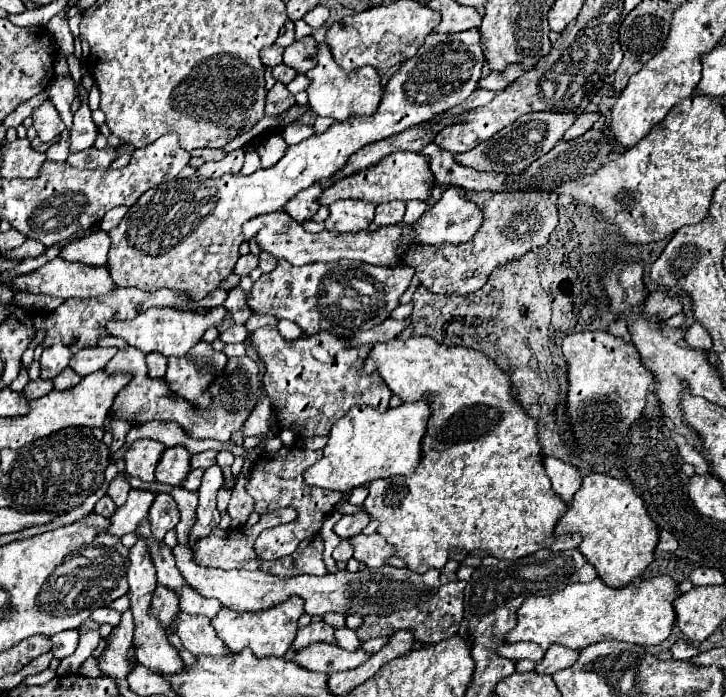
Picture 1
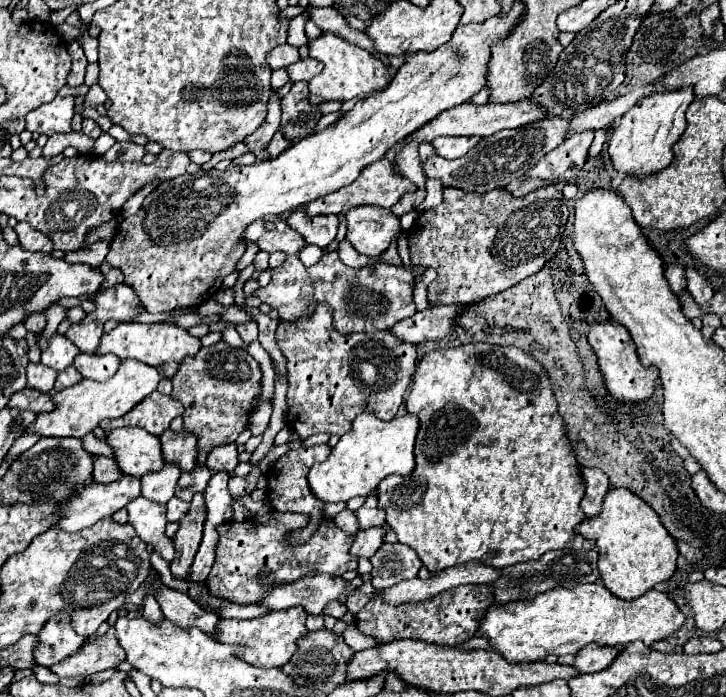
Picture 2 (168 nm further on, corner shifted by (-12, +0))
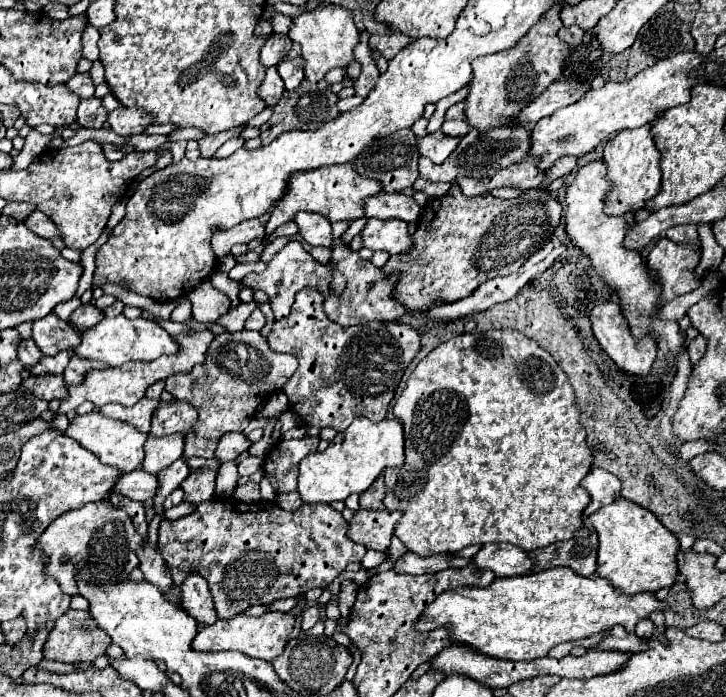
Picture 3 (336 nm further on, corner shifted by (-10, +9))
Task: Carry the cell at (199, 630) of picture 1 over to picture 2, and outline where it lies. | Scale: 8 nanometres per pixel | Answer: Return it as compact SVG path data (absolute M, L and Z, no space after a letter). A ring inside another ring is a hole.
M164 585L164 591L160 591L160 595L156 595L156 601L160 603L160 609L168 621L172 621L184 629L198 627L200 631L214 635L218 615L202 611L186 593L180 593L180 591Z

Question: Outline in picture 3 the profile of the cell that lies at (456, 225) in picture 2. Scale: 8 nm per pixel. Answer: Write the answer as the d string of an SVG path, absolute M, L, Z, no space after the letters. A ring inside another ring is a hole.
M452 184L446 196L432 198L424 206L410 250L392 256L384 268L400 272L396 296L406 310L424 310L434 300L462 300L482 282L518 272L542 244L550 242L560 216L562 206L548 188L532 188L518 198L500 200L492 194L468 198L458 184Z

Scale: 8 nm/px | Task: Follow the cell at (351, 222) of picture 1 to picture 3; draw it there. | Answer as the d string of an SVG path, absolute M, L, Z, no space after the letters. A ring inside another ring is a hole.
M368 218L366 226L360 232L362 246L370 250L386 250L390 254L406 252L412 246L412 238L408 234L408 224L396 218L378 220Z

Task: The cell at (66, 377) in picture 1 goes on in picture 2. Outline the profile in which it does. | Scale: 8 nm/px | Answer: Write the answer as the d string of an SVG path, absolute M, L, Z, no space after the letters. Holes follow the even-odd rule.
M72 365L72 367L68 367L68 369L64 369L64 371L58 373L56 383L54 383L54 389L60 391L60 389L66 389L66 387L70 387L70 385L76 385L78 381L82 381L82 377L80 377L80 373L76 371L76 367Z

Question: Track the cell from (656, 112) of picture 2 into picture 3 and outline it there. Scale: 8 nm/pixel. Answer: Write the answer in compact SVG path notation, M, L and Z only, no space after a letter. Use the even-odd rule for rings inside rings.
M650 124L634 128L634 130L622 130L612 140L608 140L608 144L604 146L604 162L608 166L606 176L612 182L612 190L606 198L606 214L618 216L628 210L638 212L640 208L644 208L646 200L650 200L658 194L660 178L662 178L660 152L654 144Z

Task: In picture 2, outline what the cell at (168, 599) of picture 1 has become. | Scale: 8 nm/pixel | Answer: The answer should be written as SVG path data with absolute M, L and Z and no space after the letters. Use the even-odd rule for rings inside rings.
M194 495L190 501L190 511L184 515L184 519L178 521L178 531L174 535L174 547L176 547L176 559L172 559L170 569L174 577L184 579L190 573L190 565L194 561L194 555L202 541L202 529L206 519L206 507L204 507L204 495Z

